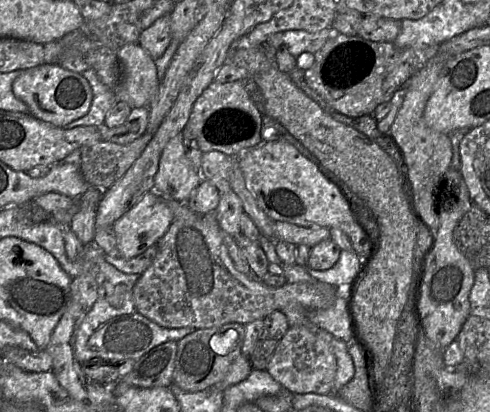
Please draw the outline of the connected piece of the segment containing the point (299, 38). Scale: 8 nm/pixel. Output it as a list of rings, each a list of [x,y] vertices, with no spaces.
[[[332,28],[323,29],[319,32],[308,32],[305,30],[287,30],[277,32],[268,37],[265,44],[279,48],[286,45],[295,57],[293,69],[297,66],[297,57],[303,52],[315,54],[323,44],[333,35]]]

